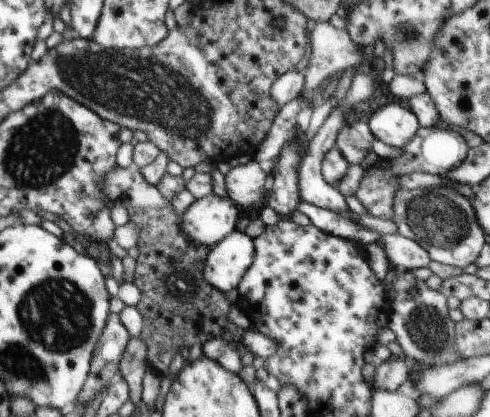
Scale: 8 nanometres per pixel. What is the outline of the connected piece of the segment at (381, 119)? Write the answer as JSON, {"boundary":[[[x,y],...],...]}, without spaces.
{"boundary":[[[390,102],[378,108],[368,125],[372,135],[391,147],[403,148],[421,128],[416,116],[400,106],[398,102]]]}

